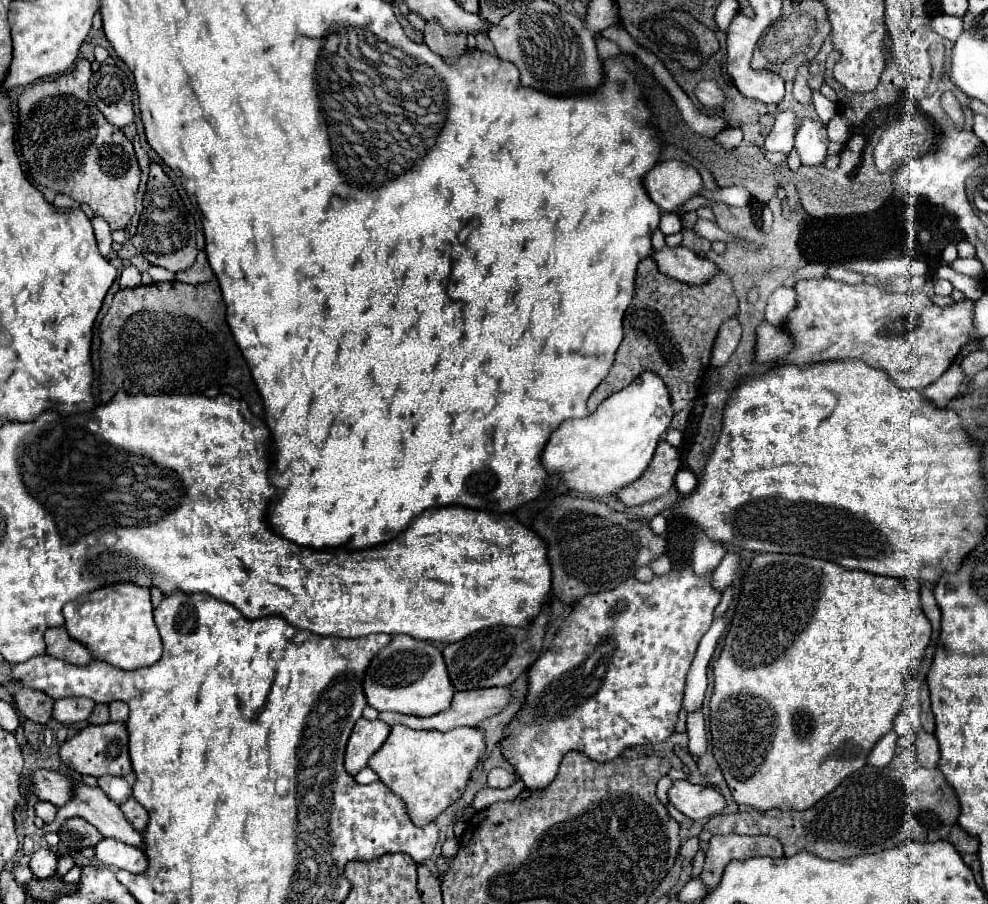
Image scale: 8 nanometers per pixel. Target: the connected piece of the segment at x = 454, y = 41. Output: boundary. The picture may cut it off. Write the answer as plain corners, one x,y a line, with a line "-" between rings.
427,20
423,40
433,52
441,54
445,60
453,60
467,46
463,32
445,32
437,20

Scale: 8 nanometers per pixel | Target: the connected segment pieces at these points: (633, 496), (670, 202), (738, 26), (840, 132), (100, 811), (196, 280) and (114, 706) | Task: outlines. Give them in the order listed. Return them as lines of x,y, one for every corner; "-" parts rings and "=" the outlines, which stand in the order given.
661,440
657,444
649,470
645,470
645,474
631,486
621,488
617,492
619,500
625,506
639,506
649,500
665,496
675,486
675,474
679,472
679,466
681,466
679,450
=
665,160
645,176
645,188
661,212
675,212
693,196
701,196
703,180
695,166
681,160
=
735,14
735,18
729,24
727,34
729,34
729,38
727,38
727,50
729,50
727,72
733,78
733,84
739,90
739,94
747,96
747,98
757,98
765,104
779,104
785,96
785,80
781,78
781,74
771,72
771,70
753,70
751,68
751,56
753,56
753,50
757,46
759,34
761,34
755,30
755,22
745,18
743,14
=
835,116
833,118
833,122
829,122
829,126
827,126
827,136
829,136
829,140
831,142
845,142
849,136
849,126
847,126
847,122
843,122
845,118
841,118
841,116
=
83,782
77,784
77,790
75,790
75,796
73,796
73,802
69,802
69,804
63,806
63,808
59,808
55,822
51,822
51,824
43,824
41,830
43,830
43,834
57,832
65,820
75,818
75,816
79,816
79,818
87,820
89,824
93,824
93,826
95,826
105,838
117,838
117,840
121,840
121,842
125,842
125,844
145,848
143,834
141,834
139,830
133,828
133,824
125,818
125,814
121,812
121,808
119,808
115,802
111,802
111,800
105,796
105,792
103,792
101,788
89,788
89,786
85,786
=
205,250
199,252
199,256
197,256
195,264
191,266
191,270
187,270
185,276
175,274
175,280
177,280
177,282
185,282
185,284
205,284
205,282
215,280
215,274
213,274
213,270
211,270
211,266
209,266
209,262
207,262
=
111,702
109,704
109,710
111,710
111,720
121,720
125,722
127,720
127,714
129,714
129,706
125,702

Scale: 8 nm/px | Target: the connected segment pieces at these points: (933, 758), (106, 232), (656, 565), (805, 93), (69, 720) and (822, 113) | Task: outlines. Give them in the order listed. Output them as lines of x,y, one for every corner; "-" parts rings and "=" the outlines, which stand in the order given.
925,730
915,734
915,750
919,766
923,768
937,768
939,762
939,744
937,738
=
95,216
91,222
93,222
93,228
95,228
95,238
97,238
99,252
103,256
109,256
109,252
111,252
111,228
109,228
109,224
99,216
=
661,554
661,556
653,558
651,570
653,570
655,574
667,574
667,572
671,570
671,560
669,560
669,556
667,556
667,554
=
799,66
797,74
793,78
793,96
801,104
811,102
811,88
809,88
809,76
807,76
807,66
=
67,698
61,702
55,702
55,720
63,724
75,724
89,718
95,702
89,698
=
813,90
813,106
815,106
815,112
823,124
827,124
837,114
835,104
831,100
827,100
825,96
821,96
819,90

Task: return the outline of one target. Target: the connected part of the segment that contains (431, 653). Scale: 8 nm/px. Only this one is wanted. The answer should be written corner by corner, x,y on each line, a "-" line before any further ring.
393,636
391,644
373,658
365,674
365,698
379,712
399,712
427,718
451,706
455,686
449,680
441,652
411,636

